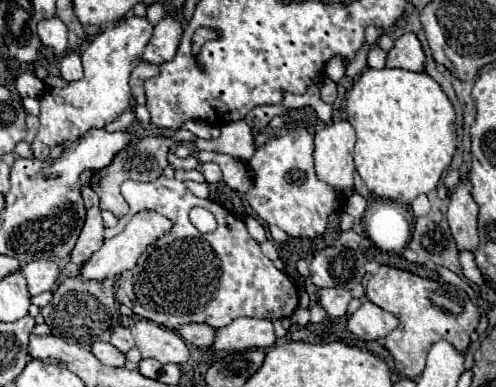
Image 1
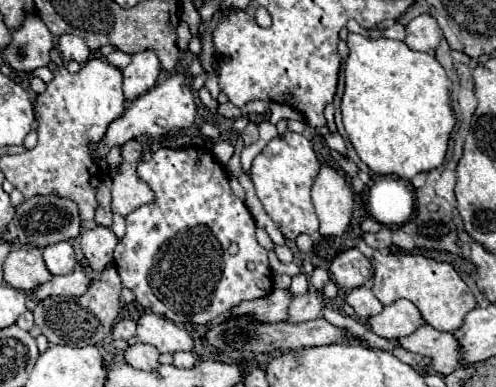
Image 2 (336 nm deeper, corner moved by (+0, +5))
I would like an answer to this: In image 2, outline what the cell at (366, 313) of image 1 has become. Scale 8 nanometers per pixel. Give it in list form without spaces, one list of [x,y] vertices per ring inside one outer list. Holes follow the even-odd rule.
[[[397,300],[383,308],[381,314],[369,318],[369,328],[383,338],[403,338],[425,324],[421,312],[411,300]]]

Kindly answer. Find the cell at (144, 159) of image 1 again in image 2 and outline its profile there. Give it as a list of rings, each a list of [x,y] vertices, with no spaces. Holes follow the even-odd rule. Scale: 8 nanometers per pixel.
[[[129,140],[121,150],[123,164],[115,172],[111,170],[111,210],[113,214],[127,216],[135,208],[149,204],[155,200],[153,190],[137,176],[137,164],[141,160],[141,144],[137,140]]]

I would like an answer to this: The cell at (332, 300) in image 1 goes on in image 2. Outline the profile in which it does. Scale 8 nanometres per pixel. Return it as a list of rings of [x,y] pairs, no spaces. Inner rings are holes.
[[[369,286],[349,290],[347,304],[353,306],[355,314],[361,320],[367,320],[367,318],[371,318],[371,316],[375,316],[375,314],[379,314],[383,310],[383,304],[375,298],[375,294],[373,294],[373,290]]]

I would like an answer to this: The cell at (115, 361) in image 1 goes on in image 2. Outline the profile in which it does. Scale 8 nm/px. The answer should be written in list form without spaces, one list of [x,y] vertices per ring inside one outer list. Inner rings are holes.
[[[133,344],[125,350],[125,362],[137,370],[157,370],[159,368],[159,356],[161,352],[157,352],[157,348],[153,348],[151,344]]]

